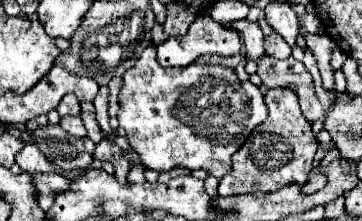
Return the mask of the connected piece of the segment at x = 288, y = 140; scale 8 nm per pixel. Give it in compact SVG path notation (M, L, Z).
M269 89L267 95L269 117L251 131L247 141L231 157L231 171L219 181L219 195L237 195L251 191L275 191L287 183L307 183L313 157L317 151L317 141L311 133L311 123L303 117L299 109L297 95L287 89Z

